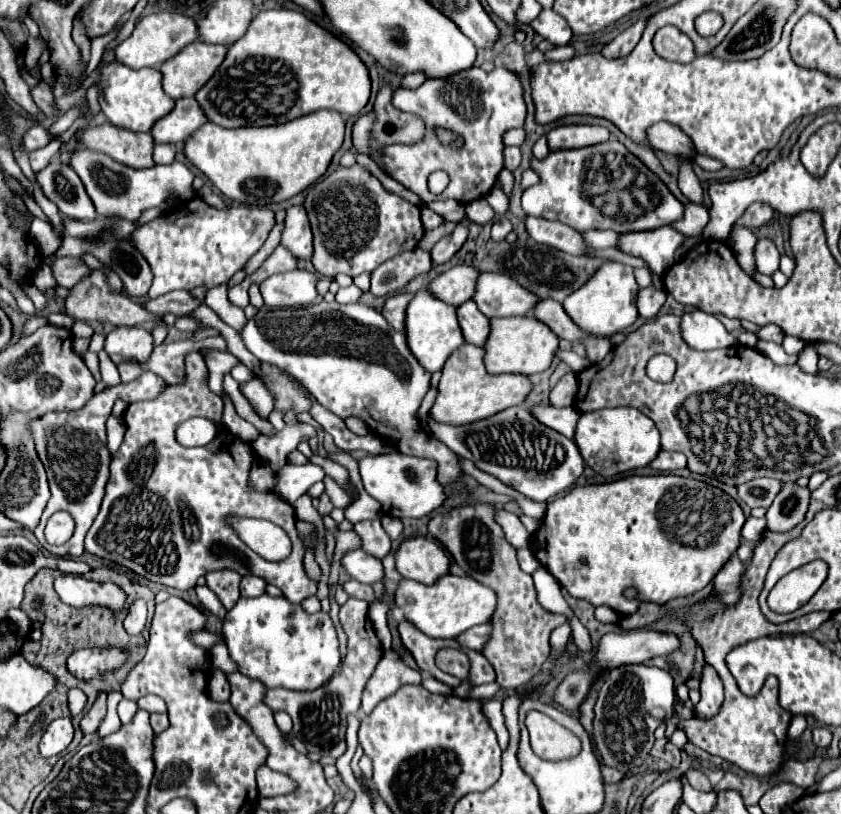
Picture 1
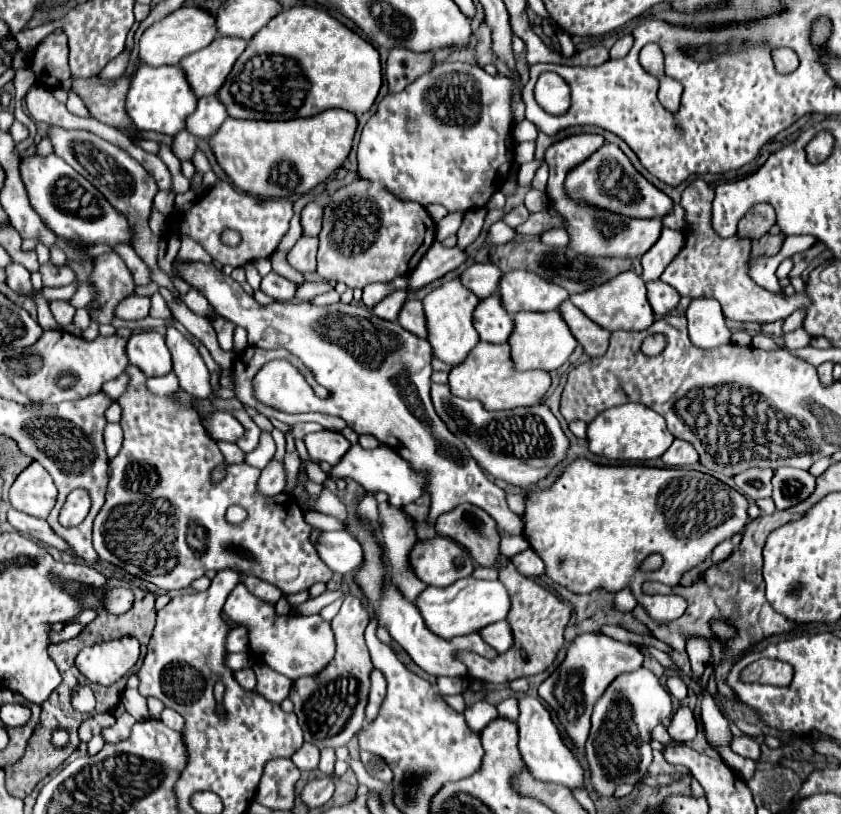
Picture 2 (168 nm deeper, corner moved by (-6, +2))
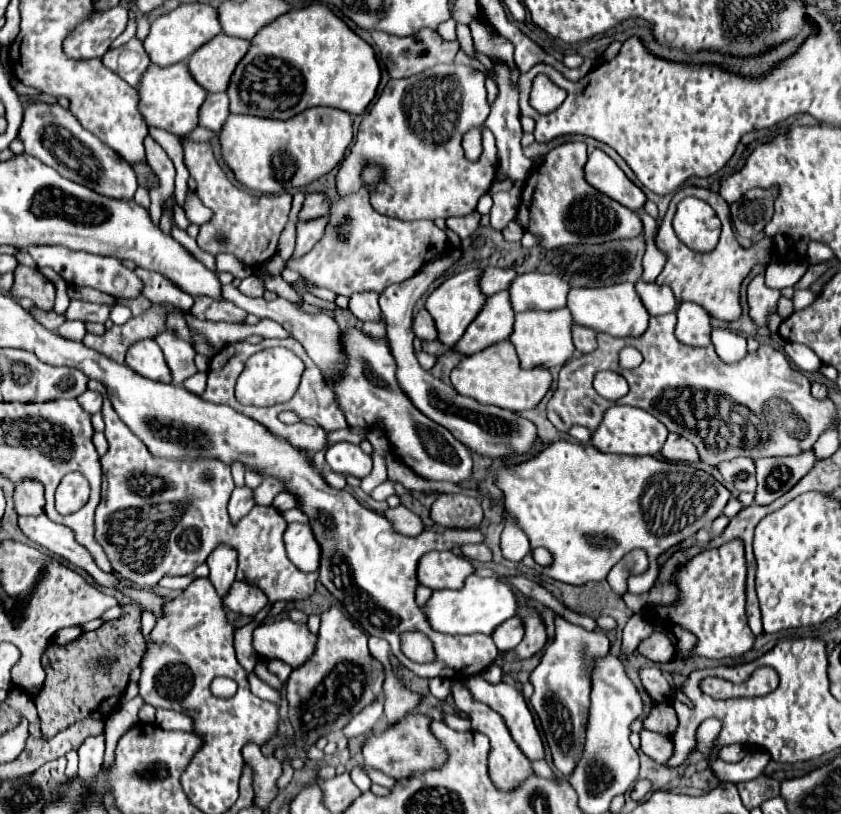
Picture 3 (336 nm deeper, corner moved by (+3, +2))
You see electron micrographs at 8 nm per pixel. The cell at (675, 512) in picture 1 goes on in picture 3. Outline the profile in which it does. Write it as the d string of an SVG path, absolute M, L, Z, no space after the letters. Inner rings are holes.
M554 442L544 448L536 458L530 458L524 464L514 468L502 468L498 474L498 488L506 496L506 512L514 516L516 524L526 532L530 548L544 546L552 552L554 564L542 568L534 562L532 552L524 556L524 566L546 574L564 584L586 584L590 580L604 580L610 568L620 562L630 550L642 548L648 552L650 568L646 574L630 576L628 592L644 594L652 590L658 580L658 556L668 548L678 546L680 542L692 538L700 528L710 526L718 516L724 514L724 508L732 494L708 472L692 468L680 462L656 460L652 456L618 456L598 452L594 446L582 446L574 442Z

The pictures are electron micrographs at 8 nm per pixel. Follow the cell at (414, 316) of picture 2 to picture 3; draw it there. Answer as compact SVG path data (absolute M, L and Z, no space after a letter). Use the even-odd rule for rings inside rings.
M424 308L414 316L412 330L414 330L414 334L416 334L420 340L424 340L424 342L436 340L436 334L434 334L434 320L430 318L430 314L428 314Z

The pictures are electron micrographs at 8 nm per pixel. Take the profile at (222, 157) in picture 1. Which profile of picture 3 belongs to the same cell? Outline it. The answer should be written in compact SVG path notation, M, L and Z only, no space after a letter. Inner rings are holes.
M308 108L288 120L230 114L220 130L220 152L236 180L260 194L284 194L328 174L352 142L352 118L338 108Z

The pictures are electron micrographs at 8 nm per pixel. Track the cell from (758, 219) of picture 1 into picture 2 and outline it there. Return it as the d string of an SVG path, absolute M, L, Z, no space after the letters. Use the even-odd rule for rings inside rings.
M755 204L741 220L739 220L739 236L747 236L751 240L761 238L775 224L775 210L771 204Z

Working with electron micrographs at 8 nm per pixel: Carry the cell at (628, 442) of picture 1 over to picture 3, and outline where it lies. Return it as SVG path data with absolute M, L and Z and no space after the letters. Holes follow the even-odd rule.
M610 406L604 412L604 418L600 422L600 426L592 432L592 446L600 452L612 452L612 454L630 454L630 456L656 456L664 442L666 442L668 430L666 426L654 418L652 414L648 414L642 408L634 408L634 406Z

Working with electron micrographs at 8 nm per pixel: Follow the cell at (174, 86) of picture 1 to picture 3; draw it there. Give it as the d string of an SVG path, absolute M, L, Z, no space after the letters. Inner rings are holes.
M224 32L214 38L214 42L206 42L194 58L188 58L188 68L192 78L208 92L224 92L228 86L228 80L240 62L240 58L246 54L250 42L242 38L226 36Z

